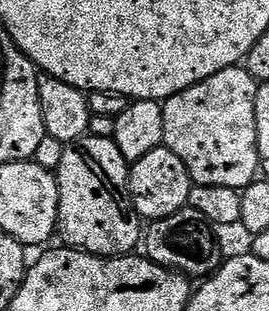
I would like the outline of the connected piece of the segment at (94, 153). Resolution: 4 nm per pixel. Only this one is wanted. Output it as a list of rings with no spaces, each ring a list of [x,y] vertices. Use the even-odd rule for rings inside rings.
[[[91,135],[67,144],[56,170],[60,191],[60,229],[71,246],[98,257],[130,255],[144,241],[144,219],[130,200],[130,165],[114,138]]]

